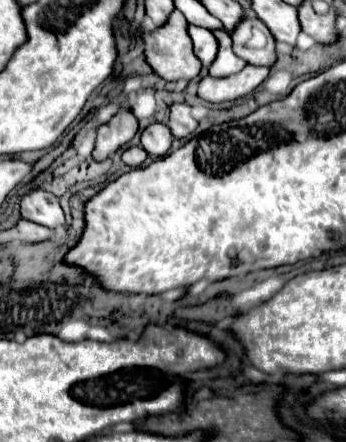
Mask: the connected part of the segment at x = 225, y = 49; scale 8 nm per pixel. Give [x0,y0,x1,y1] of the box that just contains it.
[209,29,247,77]

